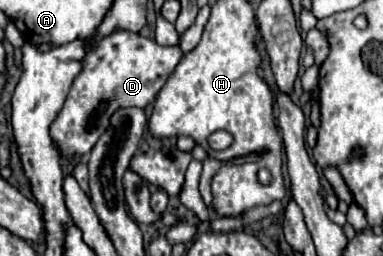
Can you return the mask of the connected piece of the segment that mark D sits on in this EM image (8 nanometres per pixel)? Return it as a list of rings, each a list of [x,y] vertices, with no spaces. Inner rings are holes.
[[[114,31],[94,41],[82,59],[82,71],[74,77],[58,117],[50,125],[50,137],[58,143],[64,157],[68,157],[68,163],[76,155],[88,155],[94,149],[116,111],[128,107],[146,109],[166,85],[180,59],[180,47],[162,47],[130,31]]]

